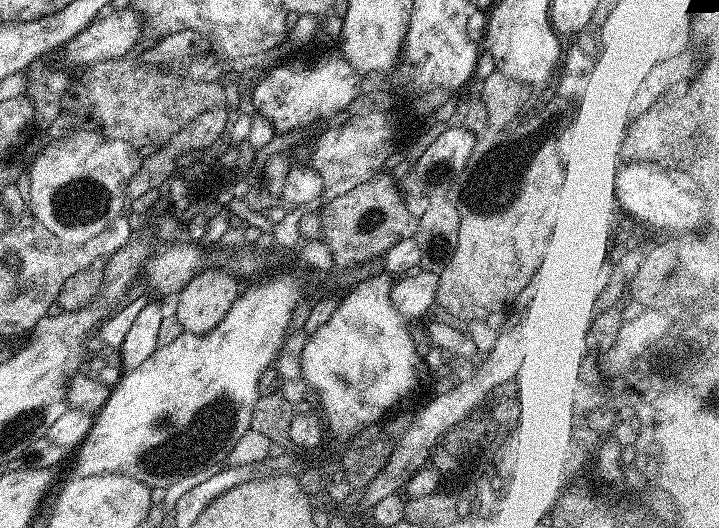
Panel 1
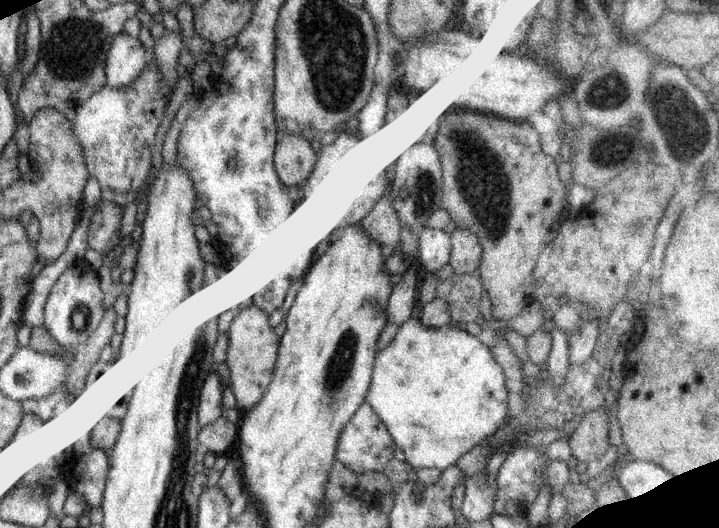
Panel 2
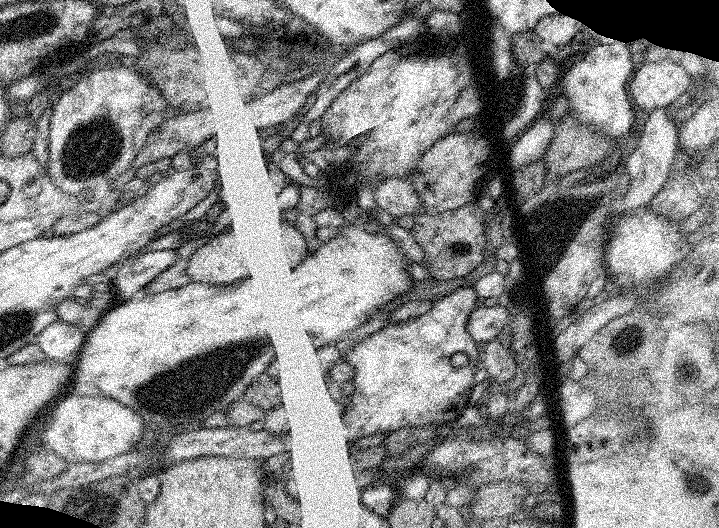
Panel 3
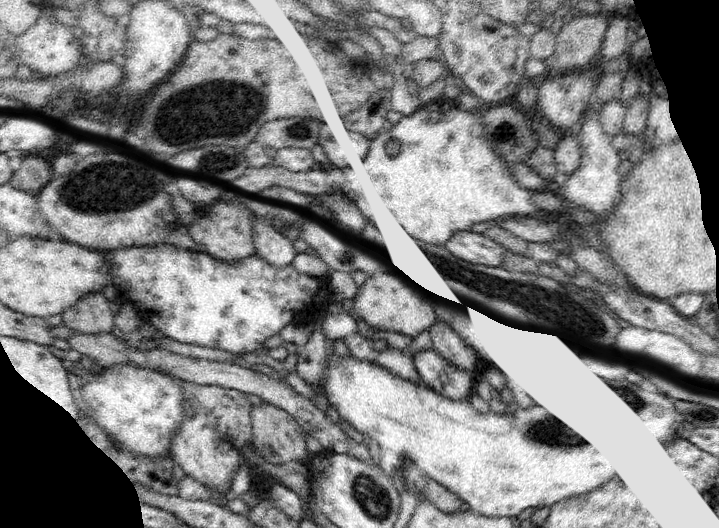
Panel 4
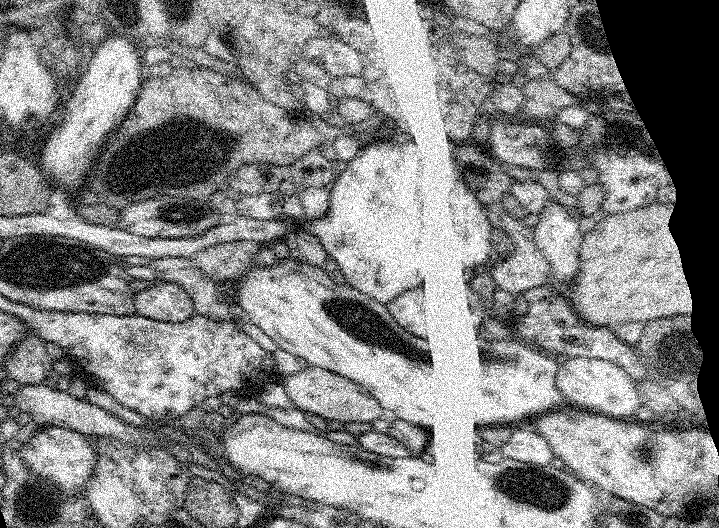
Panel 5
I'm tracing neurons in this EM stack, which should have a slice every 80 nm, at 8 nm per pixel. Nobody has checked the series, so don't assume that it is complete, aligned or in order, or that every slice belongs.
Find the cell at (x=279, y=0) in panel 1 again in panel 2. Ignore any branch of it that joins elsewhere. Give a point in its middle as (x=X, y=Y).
(x=128, y=57)

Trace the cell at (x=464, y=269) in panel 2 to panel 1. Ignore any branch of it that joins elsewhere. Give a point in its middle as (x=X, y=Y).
(x=437, y=234)

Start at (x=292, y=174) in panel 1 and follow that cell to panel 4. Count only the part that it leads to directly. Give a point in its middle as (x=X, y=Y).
(x=276, y=247)

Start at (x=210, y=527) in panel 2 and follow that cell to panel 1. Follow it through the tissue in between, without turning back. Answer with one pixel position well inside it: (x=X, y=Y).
(x=70, y=430)

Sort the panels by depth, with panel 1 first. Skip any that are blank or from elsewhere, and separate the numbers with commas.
1, 3, 4, 5, 2

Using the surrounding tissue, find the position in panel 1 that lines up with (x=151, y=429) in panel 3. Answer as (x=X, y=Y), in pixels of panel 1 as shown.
(x=168, y=487)

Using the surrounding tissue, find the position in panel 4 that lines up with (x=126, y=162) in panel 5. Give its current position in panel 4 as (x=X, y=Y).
(x=179, y=113)

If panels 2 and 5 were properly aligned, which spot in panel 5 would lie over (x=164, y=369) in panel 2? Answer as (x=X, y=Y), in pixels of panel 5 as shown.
(x=338, y=481)

